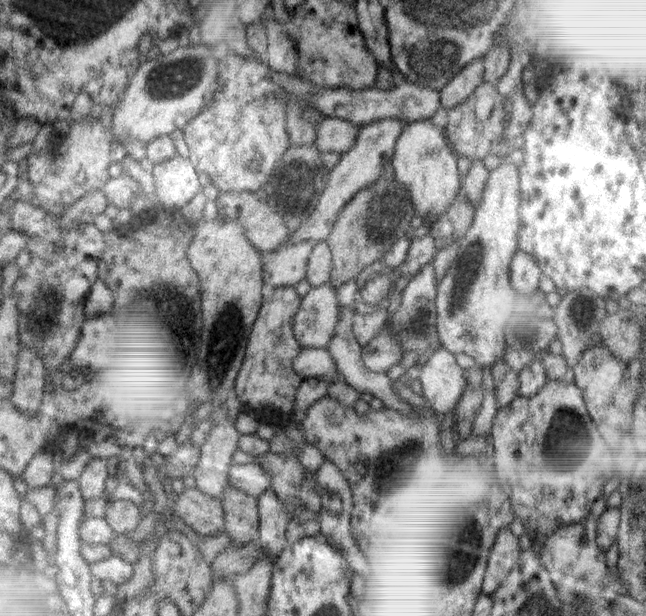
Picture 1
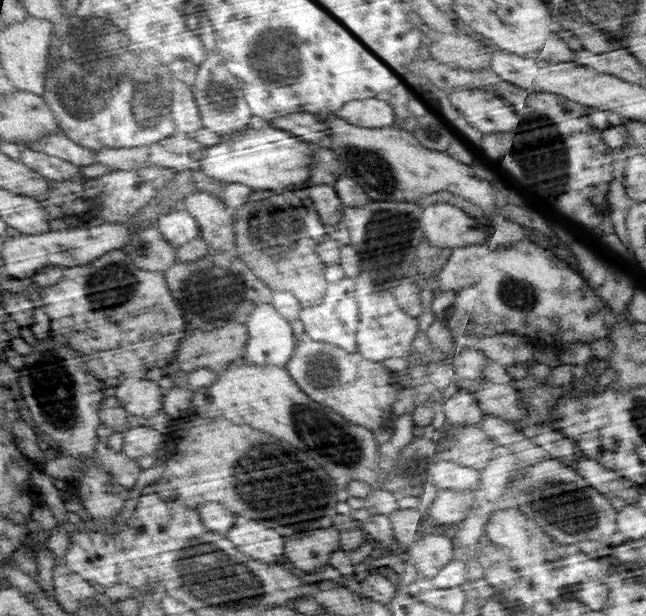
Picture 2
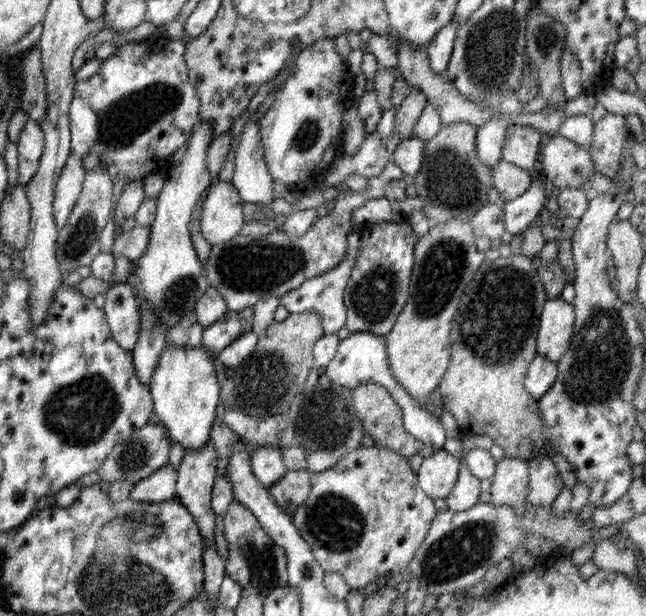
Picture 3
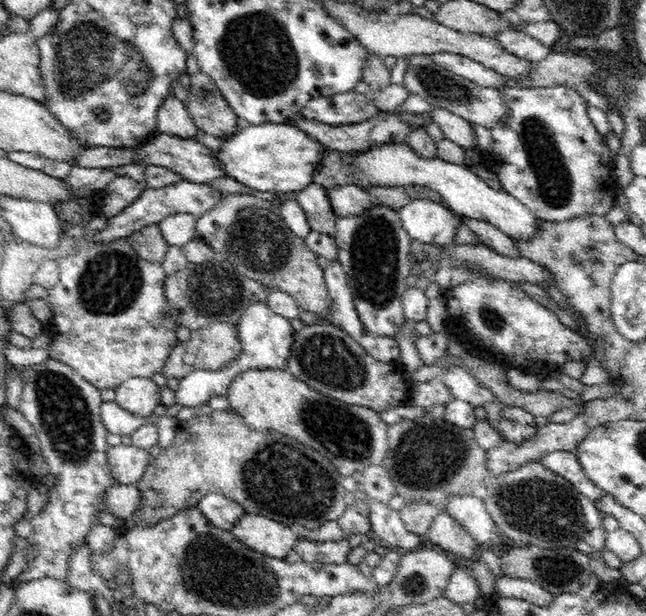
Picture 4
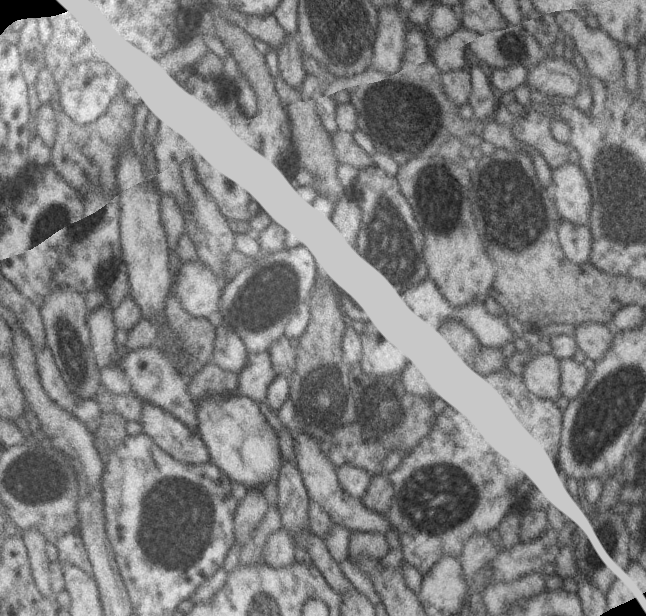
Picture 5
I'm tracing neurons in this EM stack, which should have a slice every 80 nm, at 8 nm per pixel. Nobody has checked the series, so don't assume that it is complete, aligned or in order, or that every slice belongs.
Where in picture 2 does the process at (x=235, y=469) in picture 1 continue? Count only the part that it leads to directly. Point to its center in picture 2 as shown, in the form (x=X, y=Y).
(x=460, y=410)

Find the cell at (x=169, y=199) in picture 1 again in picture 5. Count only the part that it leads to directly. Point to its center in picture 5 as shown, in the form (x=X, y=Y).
(x=542, y=374)

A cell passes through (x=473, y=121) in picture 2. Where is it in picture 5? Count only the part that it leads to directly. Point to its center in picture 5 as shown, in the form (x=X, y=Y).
(x=51, y=377)

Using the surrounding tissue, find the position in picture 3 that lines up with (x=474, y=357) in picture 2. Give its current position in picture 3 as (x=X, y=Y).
(x=364, y=156)

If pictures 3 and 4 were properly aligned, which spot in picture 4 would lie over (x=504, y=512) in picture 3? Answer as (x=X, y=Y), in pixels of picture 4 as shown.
(x=93, y=455)

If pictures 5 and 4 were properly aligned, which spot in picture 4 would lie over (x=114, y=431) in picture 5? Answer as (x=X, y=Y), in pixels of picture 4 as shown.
(x=368, y=71)

